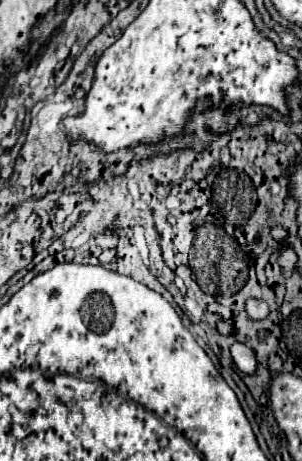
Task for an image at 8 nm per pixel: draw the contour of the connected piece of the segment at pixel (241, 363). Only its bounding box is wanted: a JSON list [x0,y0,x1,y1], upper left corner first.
[231,343,257,375]

